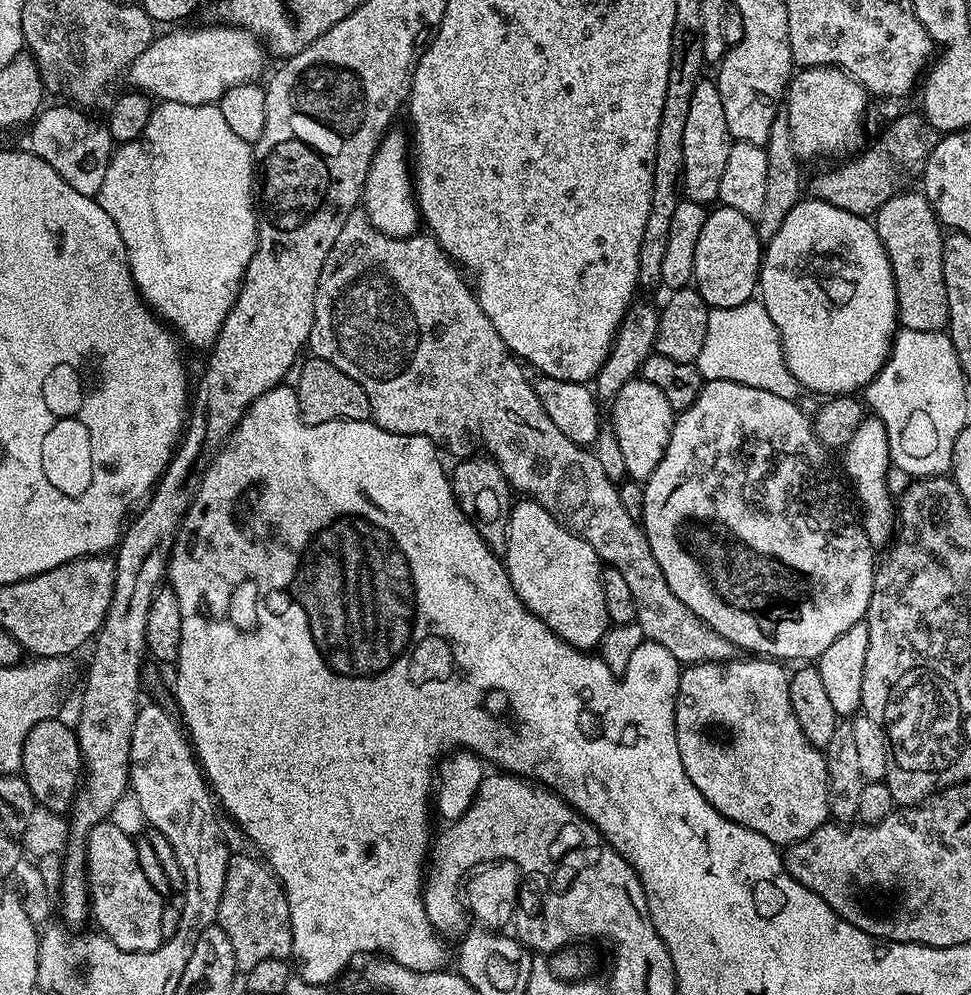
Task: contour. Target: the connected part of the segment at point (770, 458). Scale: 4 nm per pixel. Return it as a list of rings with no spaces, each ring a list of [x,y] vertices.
[[[729,380],[707,381],[690,407],[673,419],[666,454],[662,454],[658,470],[654,470],[654,474],[650,474],[650,478],[642,484],[642,527],[650,542],[650,550],[654,550],[658,566],[662,566],[662,574],[666,574],[666,582],[670,582],[670,590],[678,594],[678,602],[686,605],[695,616],[702,618],[702,622],[710,625],[716,633],[722,634],[737,649],[750,650],[752,652],[749,653],[784,662],[812,662],[819,659],[826,647],[834,642],[834,638],[867,617],[878,563],[877,557],[872,557],[874,546],[864,532],[863,523],[858,519],[854,508],[852,513],[852,508],[848,505],[849,493],[846,491],[845,481],[838,475],[837,465],[836,468],[832,465],[833,453],[816,437],[809,413],[804,413],[798,405],[796,400],[778,398],[778,394],[770,394],[767,390],[758,390],[754,386]]]

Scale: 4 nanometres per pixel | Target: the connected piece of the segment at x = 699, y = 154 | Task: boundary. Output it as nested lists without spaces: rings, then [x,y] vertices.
[[[701,78],[690,97],[690,110],[686,114],[686,131],[682,137],[682,162],[684,183],[682,192],[687,199],[705,206],[712,206],[720,199],[718,186],[726,171],[726,158],[730,158],[733,139],[728,135],[726,113],[722,110],[722,94],[715,79]]]

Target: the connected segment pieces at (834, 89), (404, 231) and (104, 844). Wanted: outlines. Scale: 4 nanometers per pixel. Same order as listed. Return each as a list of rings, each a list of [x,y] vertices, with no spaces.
[[[818,66],[801,68],[793,75],[786,93],[786,111],[790,138],[794,138],[794,150],[801,158],[820,156],[823,152],[848,152],[851,148],[861,147],[860,139],[864,136],[864,111],[868,108],[869,93],[864,91],[855,78],[840,68]]]
[[[397,130],[384,133],[383,140],[372,155],[372,165],[364,183],[362,211],[368,221],[387,236],[410,236],[421,223],[414,199],[414,176],[410,171],[410,140]]]
[[[111,819],[92,828],[88,835],[88,895],[90,916],[95,927],[107,936],[118,950],[150,954],[164,943],[162,910],[165,897],[150,886],[142,866],[138,866],[136,840],[128,837]]]

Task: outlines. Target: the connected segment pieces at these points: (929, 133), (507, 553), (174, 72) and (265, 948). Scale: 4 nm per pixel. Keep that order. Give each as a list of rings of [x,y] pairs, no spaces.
[[[919,111],[900,116],[884,132],[884,140],[873,148],[865,147],[859,153],[860,160],[844,164],[841,168],[828,168],[820,172],[812,181],[807,181],[806,192],[813,200],[821,200],[830,206],[838,206],[850,214],[865,218],[875,217],[876,212],[896,193],[905,191],[921,179],[924,167],[938,146],[941,133]]]
[[[520,498],[512,505],[512,517],[508,523],[508,545],[502,554],[504,567],[508,569],[510,584],[514,586],[514,594],[524,603],[536,617],[558,638],[565,640],[570,646],[592,650],[599,645],[607,634],[610,621],[606,614],[606,598],[602,595],[602,562],[598,554],[581,536],[576,536],[566,525],[560,524],[538,501],[531,498]]]
[[[213,23],[209,28],[180,26],[165,31],[168,32],[165,36],[157,35],[128,68],[126,79],[132,83],[129,85],[160,102],[216,104],[228,89],[259,81],[264,68],[265,45],[244,27]]]
[[[236,851],[229,855],[226,886],[222,890],[222,902],[216,915],[220,928],[226,930],[226,938],[234,950],[237,969],[244,974],[266,958],[288,960],[292,956],[288,895],[267,863],[252,856]]]

